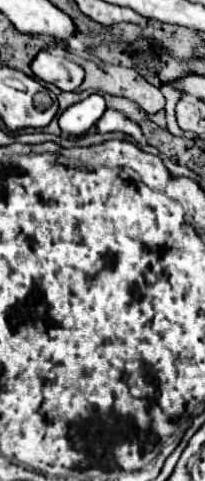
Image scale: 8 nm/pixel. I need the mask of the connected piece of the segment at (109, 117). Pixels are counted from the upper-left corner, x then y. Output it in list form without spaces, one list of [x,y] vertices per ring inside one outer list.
[[[106,109],[106,111],[104,111],[104,115],[102,115],[100,121],[96,123],[96,129],[98,129],[100,133],[120,131],[120,133],[128,135],[130,139],[134,139],[136,143],[142,143],[142,129],[140,129],[134,121],[126,119],[122,113],[112,111],[112,109]]]

